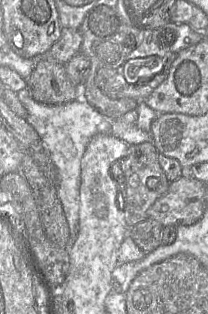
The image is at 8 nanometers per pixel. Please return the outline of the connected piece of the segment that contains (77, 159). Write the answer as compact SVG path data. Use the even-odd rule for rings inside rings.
M26 90L17 93L27 112L25 119L38 133L57 167L58 197L73 239L78 233L82 157L93 137L111 133L113 121L83 98L60 105L48 105L35 101Z

